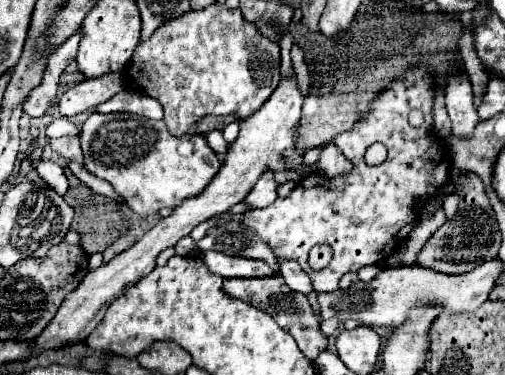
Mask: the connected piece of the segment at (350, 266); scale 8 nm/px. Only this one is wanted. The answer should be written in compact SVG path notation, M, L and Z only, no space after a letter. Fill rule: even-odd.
M411 66L401 76L397 76L389 88L385 88L371 104L367 116L361 116L359 122L347 130L341 132L339 138L335 138L335 144L339 144L343 156L353 164L353 172L337 178L325 178L321 174L309 174L301 182L297 182L295 190L287 198L277 198L271 206L251 210L243 214L243 224L253 228L257 236L261 236L279 258L295 260L299 266L307 272L311 278L311 284L315 292L333 292L339 288L339 278L345 272L357 272L359 268L367 264L377 264L383 258L389 258L395 254L403 244L403 240L409 236L413 226L417 224L415 206L419 202L425 202L433 196L437 196L439 188L443 188L449 182L451 176L451 164L445 164L443 152L439 152L439 138L433 134L433 88L431 88L431 74L423 66ZM411 110L421 110L425 114L423 128L411 128L407 124L407 116ZM383 142L387 146L387 158L379 166L365 164L365 150L375 144ZM315 244L329 244L333 250L331 262L323 270L311 270L307 264L309 248Z

